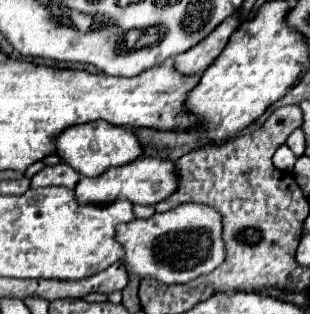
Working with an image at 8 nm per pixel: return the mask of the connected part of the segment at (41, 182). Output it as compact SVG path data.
M58 164L58 166L46 166L42 172L38 172L32 178L32 188L42 188L42 186L66 186L74 188L80 180L80 174L68 166L68 164Z

